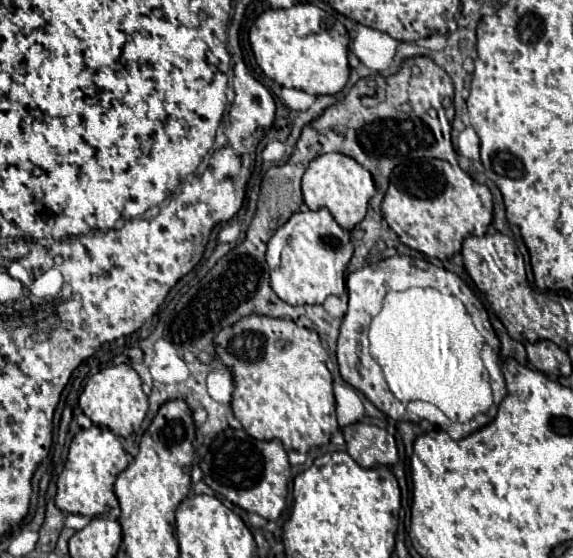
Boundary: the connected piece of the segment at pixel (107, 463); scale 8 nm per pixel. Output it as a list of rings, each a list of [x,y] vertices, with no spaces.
[[[92,425],[90,429],[82,429],[74,435],[68,451],[68,461],[64,471],[58,477],[58,495],[56,507],[66,513],[78,513],[86,517],[106,515],[110,509],[118,507],[118,499],[114,495],[114,481],[118,473],[128,467],[128,455],[120,445],[120,439],[106,427]]]

